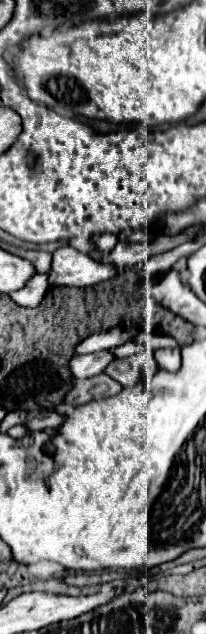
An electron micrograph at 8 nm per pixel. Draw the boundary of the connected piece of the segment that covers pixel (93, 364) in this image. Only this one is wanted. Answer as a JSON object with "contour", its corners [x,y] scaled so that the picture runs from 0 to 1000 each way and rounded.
{"contour":[[[485,552],[456,558],[408,558],[408,562],[359,562],[340,568],[340,587],[359,596],[447,596],[485,587],[505,587],[505,580],[553,568],[553,562],[524,552]]]}

